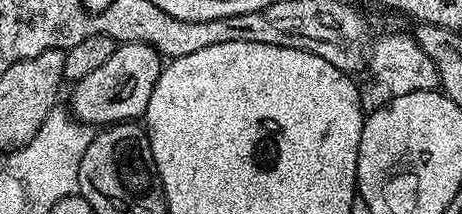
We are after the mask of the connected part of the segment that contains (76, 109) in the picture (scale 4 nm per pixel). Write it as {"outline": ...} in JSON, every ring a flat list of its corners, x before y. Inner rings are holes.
{"outline":[[122,44,94,74,75,81,70,111,82,124,107,126,143,117,148,99,160,77,162,57,149,44]]}

